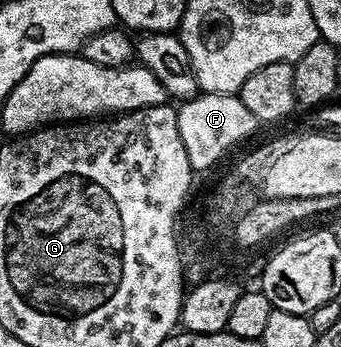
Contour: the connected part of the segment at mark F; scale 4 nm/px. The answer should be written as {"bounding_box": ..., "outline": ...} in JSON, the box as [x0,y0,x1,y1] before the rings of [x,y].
{"bounding_box":[176,93,259,171],"outline":[[[198,93],[196,98],[186,98],[176,107],[179,137],[187,148],[187,160],[194,171],[209,170],[236,142],[249,138],[259,129],[259,123],[247,112],[243,100],[237,94]]]}

